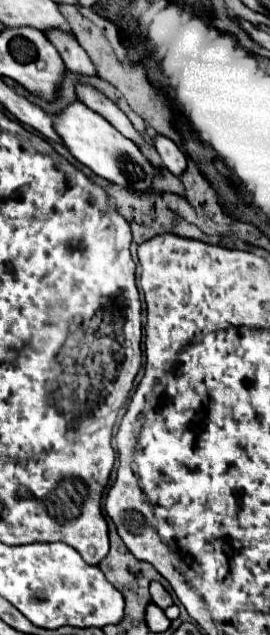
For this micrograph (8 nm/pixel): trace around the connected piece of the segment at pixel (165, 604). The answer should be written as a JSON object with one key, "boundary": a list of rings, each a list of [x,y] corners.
{"boundary":[[[153,582],[153,586],[151,586],[151,602],[153,604],[157,604],[159,608],[169,608],[171,604],[173,604],[173,600],[171,600],[171,594],[159,584],[159,582]]]}

